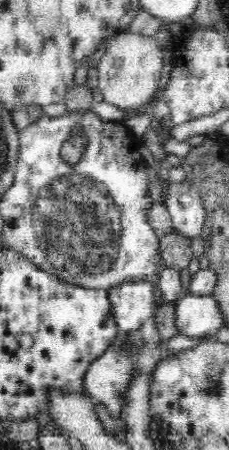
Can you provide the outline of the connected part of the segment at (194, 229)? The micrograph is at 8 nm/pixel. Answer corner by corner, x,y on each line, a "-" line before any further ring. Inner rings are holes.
184,182
170,183
164,205
176,234
190,240
201,234
206,211
199,192
193,186

